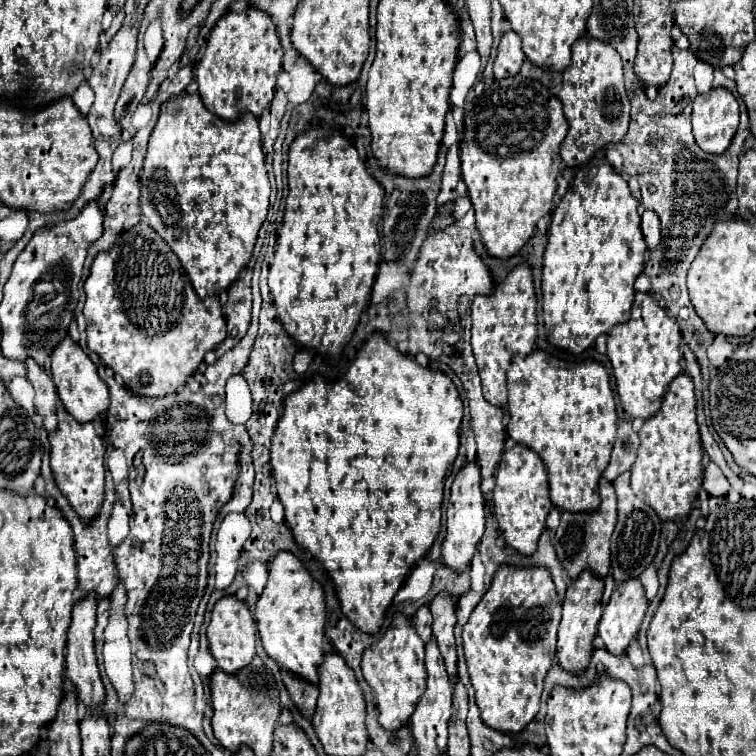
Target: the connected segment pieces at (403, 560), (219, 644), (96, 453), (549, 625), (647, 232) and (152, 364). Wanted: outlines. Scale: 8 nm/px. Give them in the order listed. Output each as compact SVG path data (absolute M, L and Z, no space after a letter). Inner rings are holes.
M373 334L369 340L365 341L363 348L359 350L355 362L349 366L347 374L339 378L337 382L327 382L325 378L317 376L309 382L305 382L297 392L291 392L285 398L285 410L283 418L277 424L277 430L273 434L273 444L271 444L271 472L275 476L275 486L277 486L277 496L279 502L285 508L285 522L289 524L293 538L299 546L309 550L315 560L319 560L325 570L329 572L337 600L341 604L343 614L363 632L367 634L377 634L383 620L385 612L403 586L405 578L413 570L415 562L423 558L429 548L433 546L439 530L441 530L441 494L445 486L447 472L453 468L453 462L459 452L459 426L463 418L463 402L459 398L459 392L455 384L451 382L449 376L445 376L439 370L433 368L421 368L413 356L401 354L393 344L387 342L383 334Z
M223 596L211 614L211 624L207 628L209 648L219 664L219 668L227 674L237 674L245 666L249 666L255 658L255 638L257 638L257 624L253 614L249 612L245 602L239 602L235 596Z
M59 406L59 430L49 436L51 442L51 472L53 478L61 490L61 494L69 500L77 516L89 524L105 500L105 468L103 468L103 456L105 456L105 442L97 436L93 424L77 424L71 414L65 412L63 406Z
M501 566L463 628L463 650L481 720L501 732L521 732L539 712L543 680L555 664L561 600L547 568Z
M643 210L641 214L641 228L649 248L655 248L661 242L661 222L653 210Z
M139 224L131 232L123 232L109 252L99 252L91 274L85 280L85 308L87 318L87 344L113 372L123 380L123 384L141 396L161 398L175 394L177 388L185 386L187 378L195 374L201 366L205 352L215 350L227 336L225 318L221 304L215 296L199 298L189 282L177 256L161 240L161 236L147 224Z

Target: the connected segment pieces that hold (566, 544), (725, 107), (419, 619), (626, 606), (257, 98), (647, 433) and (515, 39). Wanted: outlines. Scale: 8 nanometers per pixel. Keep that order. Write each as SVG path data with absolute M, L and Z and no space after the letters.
M601 478L599 482L599 494L601 494L601 506L593 514L571 514L571 512L561 512L561 524L555 532L555 550L557 558L561 560L563 568L567 570L569 578L575 580L583 570L591 570L597 578L605 578L609 572L609 544L611 544L611 534L617 522L617 498L613 484Z
M725 88L697 94L691 122L697 146L707 154L723 154L737 132L739 104Z
M421 606L421 608L417 610L415 618L413 618L415 630L417 630L417 634L421 636L423 644L431 642L431 638L433 638L433 634L431 634L431 620L433 620L433 618L431 618L431 612L429 612L429 606Z
M625 580L625 584L617 584L599 622L599 636L611 654L619 656L627 652L629 644L639 634L645 612L647 598L641 582Z
M257 8L227 12L211 30L205 56L195 70L203 104L223 120L239 120L243 112L261 114L269 108L275 94L275 80L283 64L283 48L271 16Z
M679 374L671 382L661 410L657 416L643 422L639 438L639 452L631 468L633 492L649 504L661 520L687 518L703 482L703 448L699 426L695 422L693 380L689 380L687 374Z
M509 30L503 34L499 50L497 50L497 58L495 58L495 78L507 78L507 76L515 76L521 70L521 64L525 60L525 54L521 50L521 38L517 36L517 32Z

